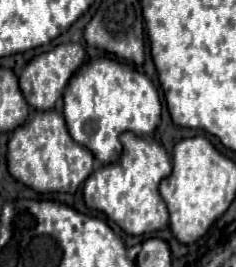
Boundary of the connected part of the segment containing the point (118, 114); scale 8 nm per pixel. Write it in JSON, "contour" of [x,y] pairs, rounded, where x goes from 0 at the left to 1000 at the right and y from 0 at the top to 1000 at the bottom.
{"contour":[[[436,210],[369,225],[318,262],[267,352],[267,427],[309,524],[377,554],[436,614],[462,614],[513,584],[513,494],[564,487],[589,509],[648,502],[674,464],[682,390],[648,307],[606,270]]]}

